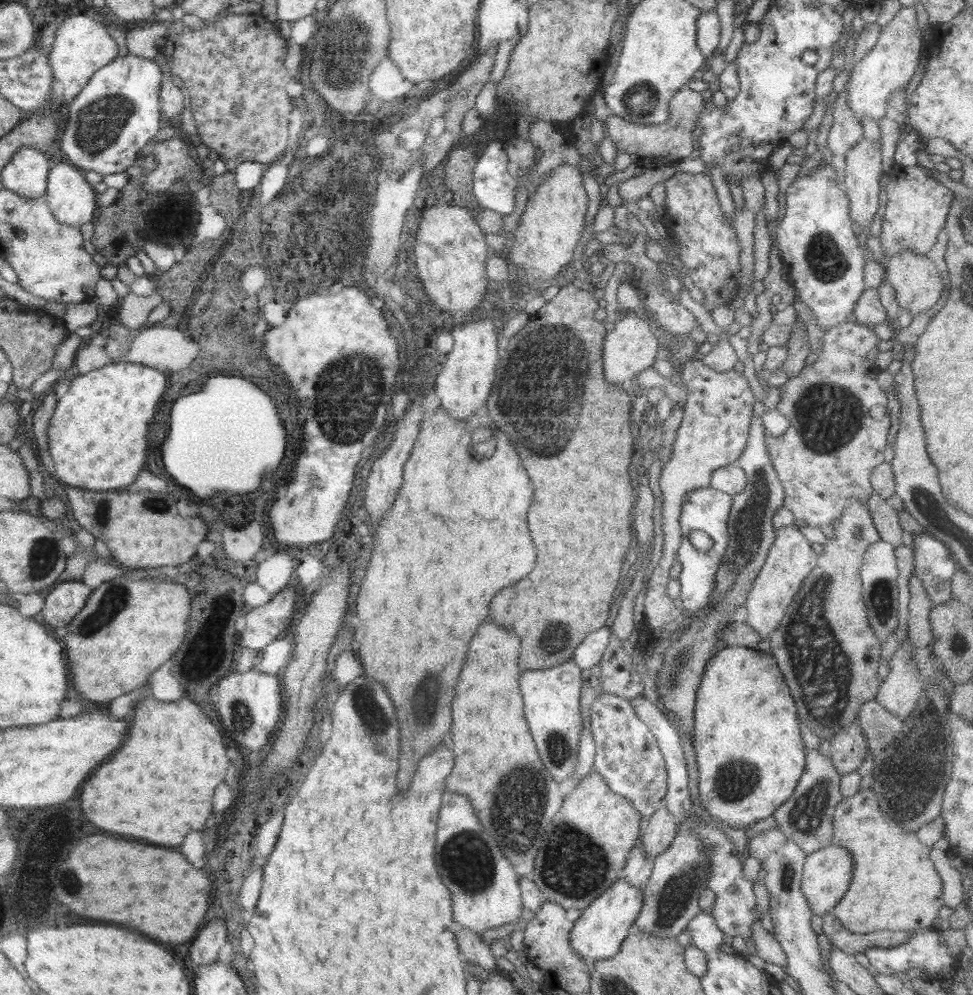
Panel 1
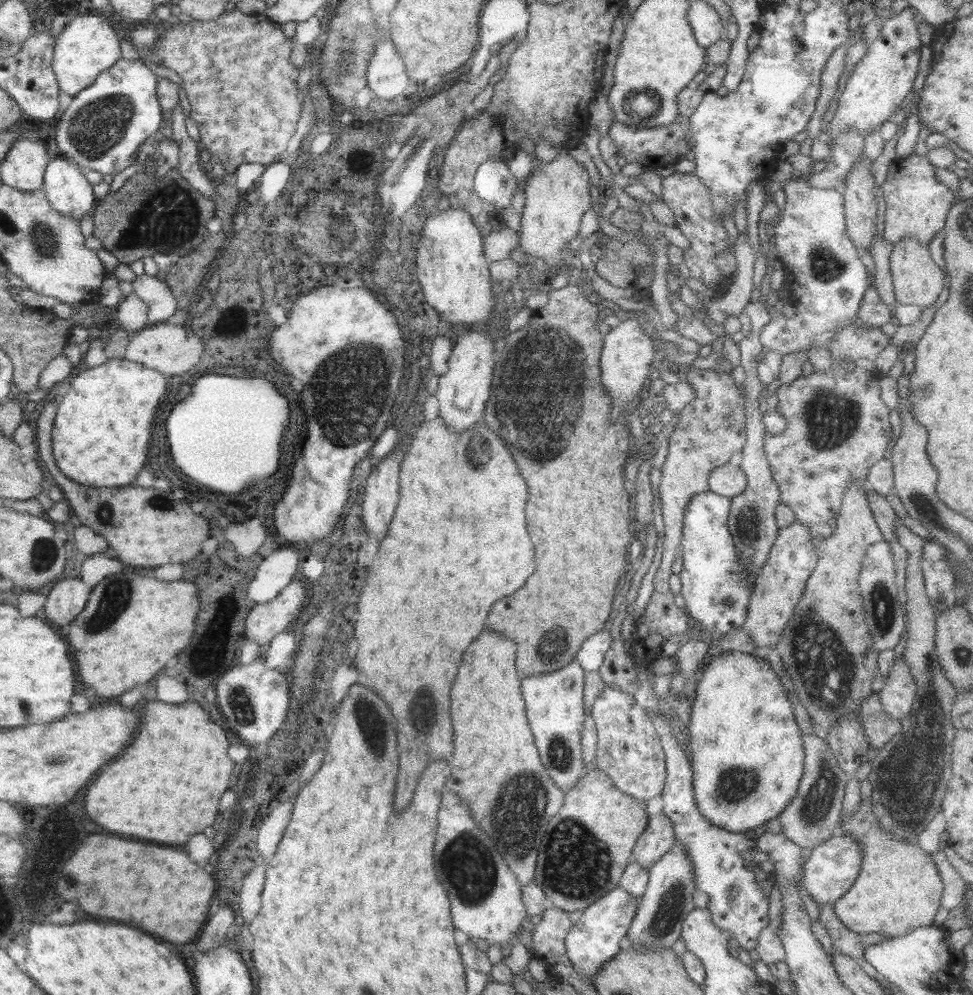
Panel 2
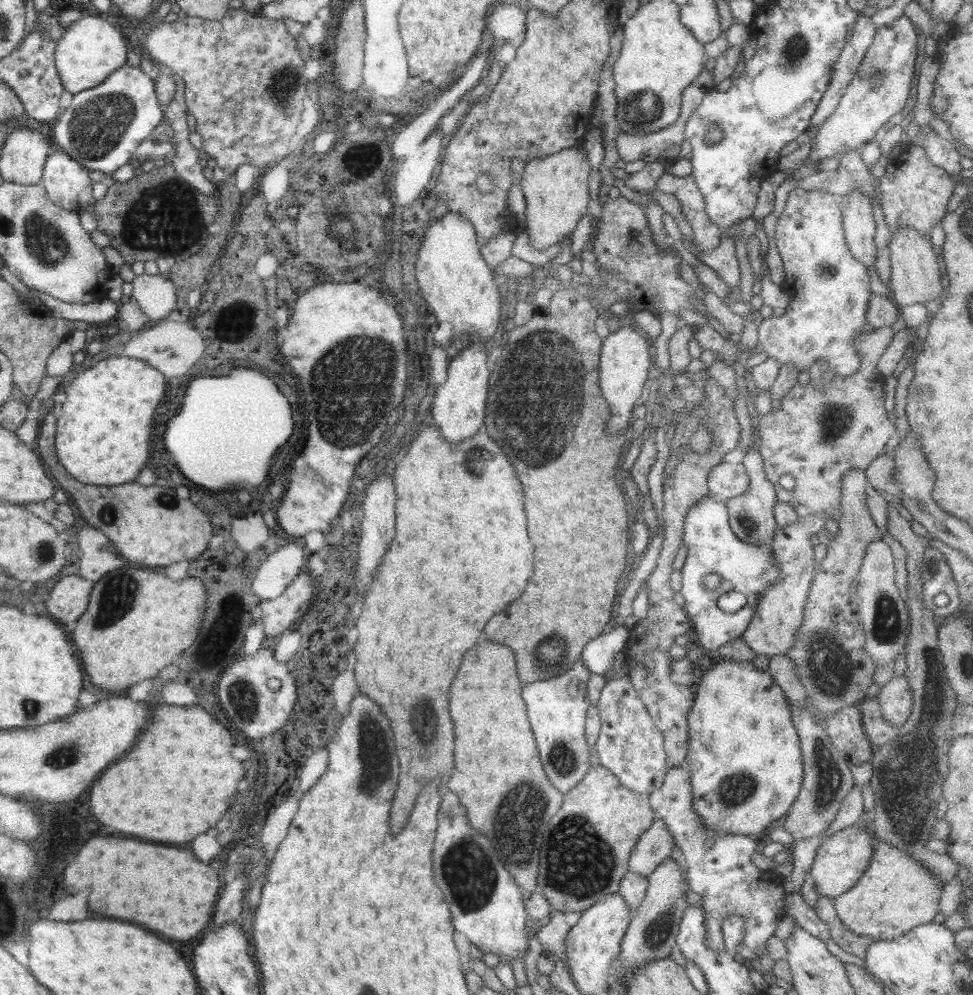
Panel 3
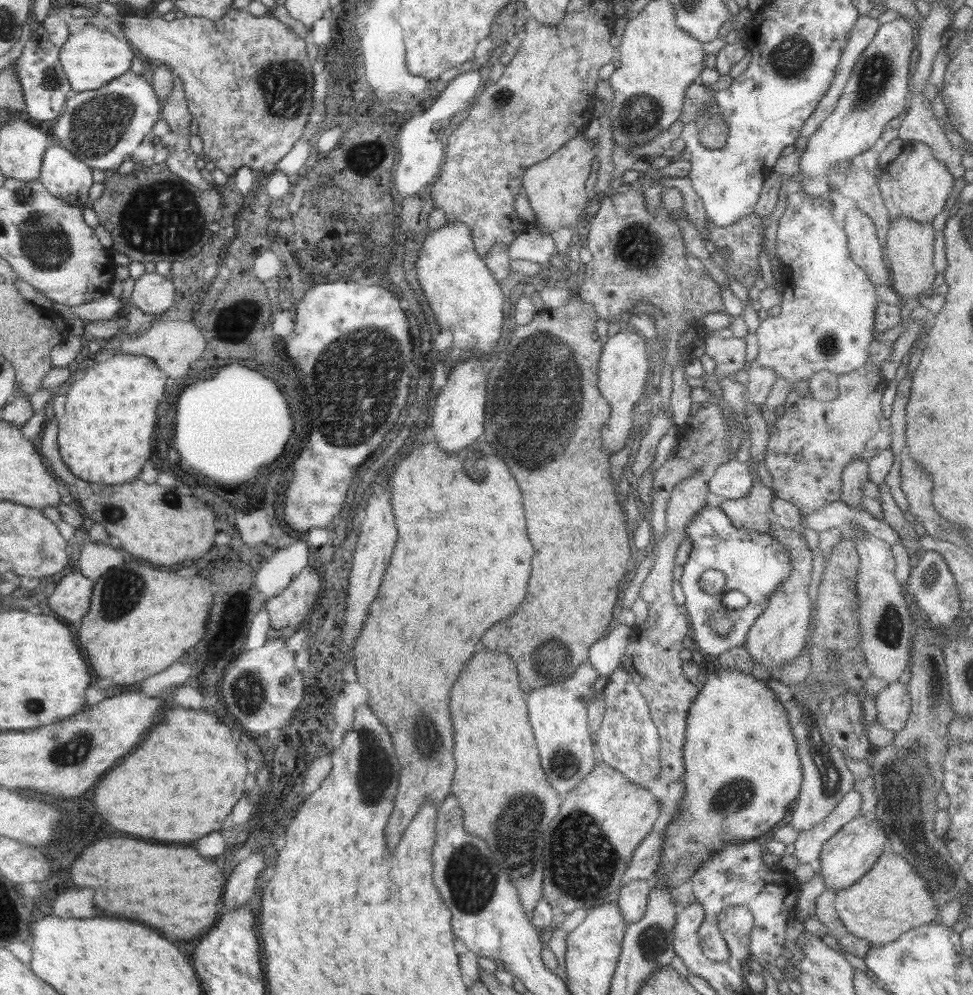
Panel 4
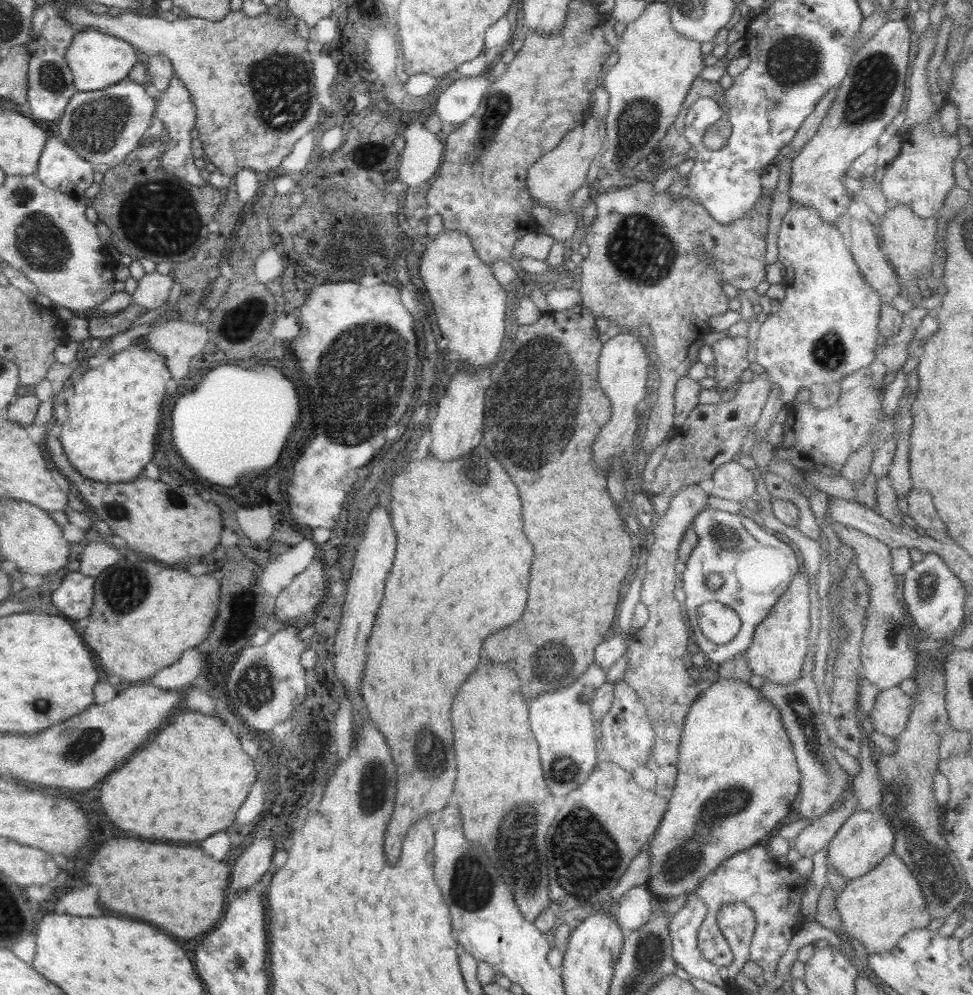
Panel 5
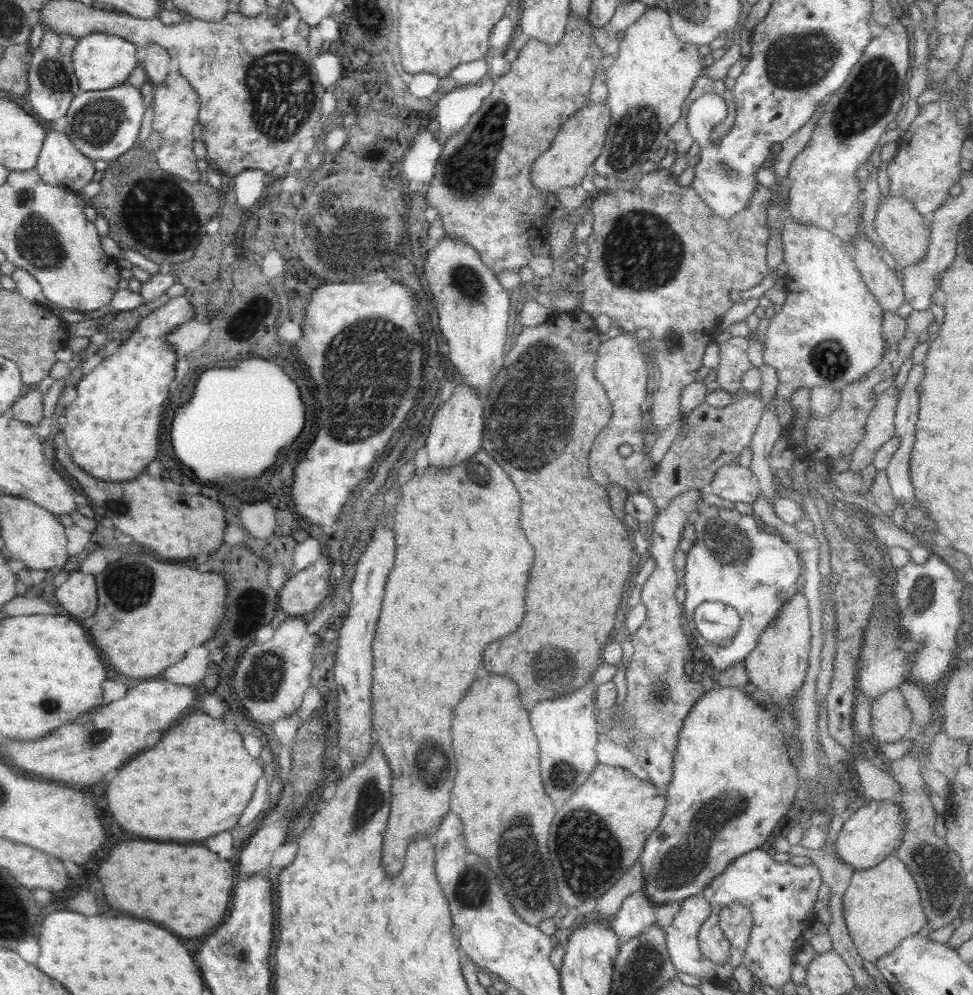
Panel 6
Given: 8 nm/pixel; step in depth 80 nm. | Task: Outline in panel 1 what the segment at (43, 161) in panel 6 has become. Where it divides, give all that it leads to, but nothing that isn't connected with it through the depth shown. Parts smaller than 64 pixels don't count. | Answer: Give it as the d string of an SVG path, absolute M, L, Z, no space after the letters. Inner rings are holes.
M60 162L50 169L44 195L58 222L78 227L94 222L98 195L72 164Z

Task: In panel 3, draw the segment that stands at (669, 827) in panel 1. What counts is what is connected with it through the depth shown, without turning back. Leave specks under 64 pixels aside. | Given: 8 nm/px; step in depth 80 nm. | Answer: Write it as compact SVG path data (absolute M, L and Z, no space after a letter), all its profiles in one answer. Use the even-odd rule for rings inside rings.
M662 819L653 823L643 832L632 849L629 870L636 874L651 875L665 860L676 851L675 843Z

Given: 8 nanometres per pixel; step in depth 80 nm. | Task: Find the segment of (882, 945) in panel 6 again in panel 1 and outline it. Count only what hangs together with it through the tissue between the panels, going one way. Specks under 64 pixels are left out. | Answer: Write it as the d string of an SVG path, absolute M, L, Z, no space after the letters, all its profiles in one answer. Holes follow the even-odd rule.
M860 789L856 794L853 794L849 797L842 797L836 801L837 805L834 809L833 814L833 839L831 844L838 844L847 848L850 851L852 860L853 860L853 875L846 891L846 894L842 897L842 900L836 904L834 909L831 909L829 912L832 914L838 921L848 930L849 932L856 933L860 936L868 935L877 931L898 931L898 932L918 932L920 929L931 928L933 920L939 918L939 910L945 906L943 899L943 882L937 873L937 870L934 870L934 864L930 862L930 850L931 847L927 847L924 844L920 843L916 832L907 831L903 826L900 826L895 820L888 819L886 815L880 810L876 795L874 791L870 789Z

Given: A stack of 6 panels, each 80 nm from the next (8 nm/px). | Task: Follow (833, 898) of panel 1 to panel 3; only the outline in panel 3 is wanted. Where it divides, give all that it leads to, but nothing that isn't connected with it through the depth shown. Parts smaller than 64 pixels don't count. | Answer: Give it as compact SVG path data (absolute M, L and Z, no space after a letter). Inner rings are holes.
M861 820L832 836L824 838L816 849L814 862L809 873L814 879L818 894L836 898L848 892L863 875L874 852L873 842L878 839L871 829L866 829Z

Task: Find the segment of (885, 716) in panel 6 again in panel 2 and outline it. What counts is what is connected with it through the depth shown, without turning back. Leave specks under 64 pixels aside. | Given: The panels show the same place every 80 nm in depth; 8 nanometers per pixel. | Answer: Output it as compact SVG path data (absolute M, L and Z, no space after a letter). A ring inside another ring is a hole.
M896 659L890 667L884 687L877 692L884 712L896 720L909 716L915 703L915 680L904 659Z

